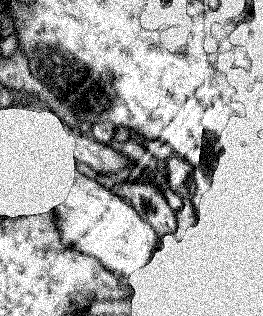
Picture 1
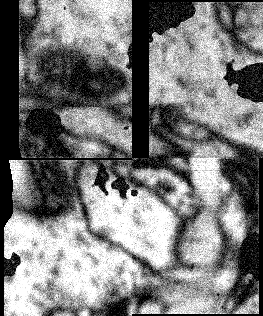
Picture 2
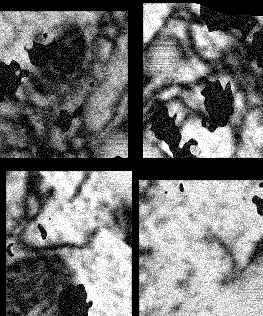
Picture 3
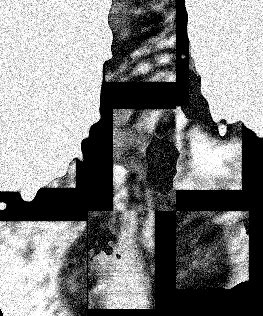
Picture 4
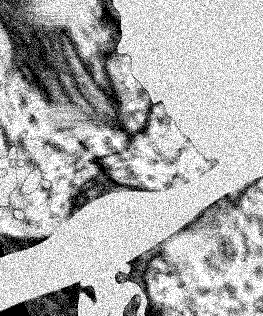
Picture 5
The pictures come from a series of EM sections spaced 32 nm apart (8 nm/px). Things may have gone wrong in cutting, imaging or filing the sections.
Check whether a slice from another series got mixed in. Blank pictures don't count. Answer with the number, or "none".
5

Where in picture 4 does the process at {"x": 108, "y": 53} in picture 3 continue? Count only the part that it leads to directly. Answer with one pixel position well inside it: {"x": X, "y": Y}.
{"x": 140, "y": 210}

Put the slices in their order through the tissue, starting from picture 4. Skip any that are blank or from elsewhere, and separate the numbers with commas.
4, 1, 2, 3

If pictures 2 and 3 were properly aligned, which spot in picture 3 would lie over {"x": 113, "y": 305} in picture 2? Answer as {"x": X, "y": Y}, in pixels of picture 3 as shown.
{"x": 121, "y": 221}

